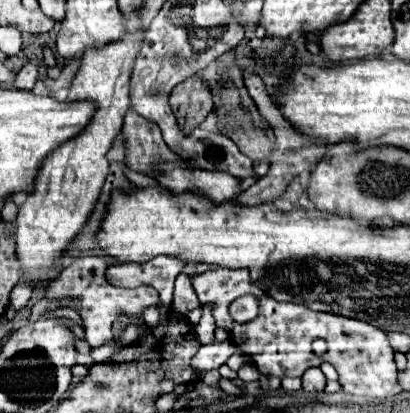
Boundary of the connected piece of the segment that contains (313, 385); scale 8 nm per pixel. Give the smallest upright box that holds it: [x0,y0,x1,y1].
[303,368,325,392]

